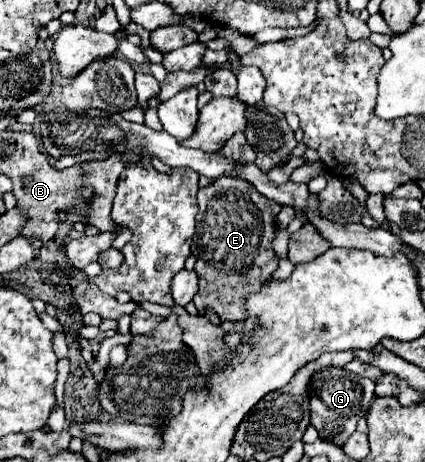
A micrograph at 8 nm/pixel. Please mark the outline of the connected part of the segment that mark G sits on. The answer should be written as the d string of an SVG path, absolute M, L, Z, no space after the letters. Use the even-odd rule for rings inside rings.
M326 367L316 371L310 377L308 385L310 393L310 423L320 431L320 437L326 441L334 441L338 445L348 439L356 431L356 423L362 415L366 415L372 399L374 399L374 381L354 375L342 367Z

